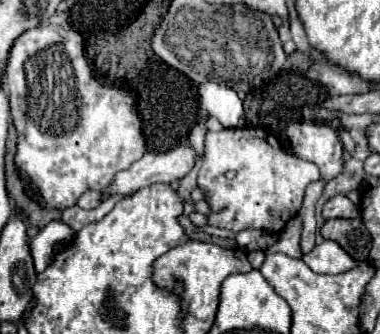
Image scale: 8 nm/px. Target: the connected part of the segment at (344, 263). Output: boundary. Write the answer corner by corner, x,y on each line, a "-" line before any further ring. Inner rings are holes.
325,240
323,244
315,246
309,254
303,256
303,262
313,272
321,274
341,274
355,266
355,262
345,254
345,250
341,250
333,240

